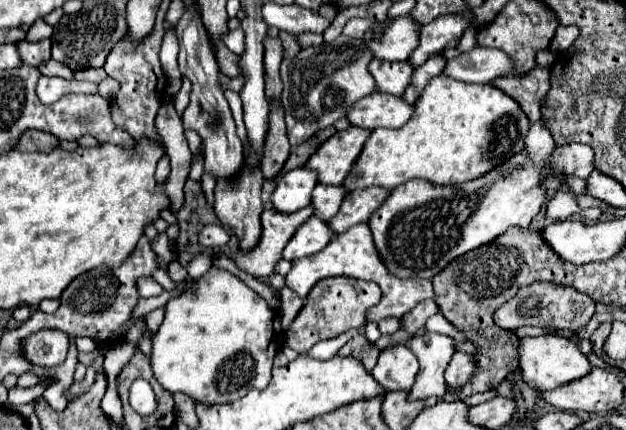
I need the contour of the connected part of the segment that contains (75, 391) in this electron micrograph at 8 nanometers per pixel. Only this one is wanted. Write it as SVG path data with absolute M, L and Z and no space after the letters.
M87 367L85 378L80 382L74 382L70 388L66 391L68 401L71 401L74 397L79 397L91 387L94 383L96 372L93 367Z

